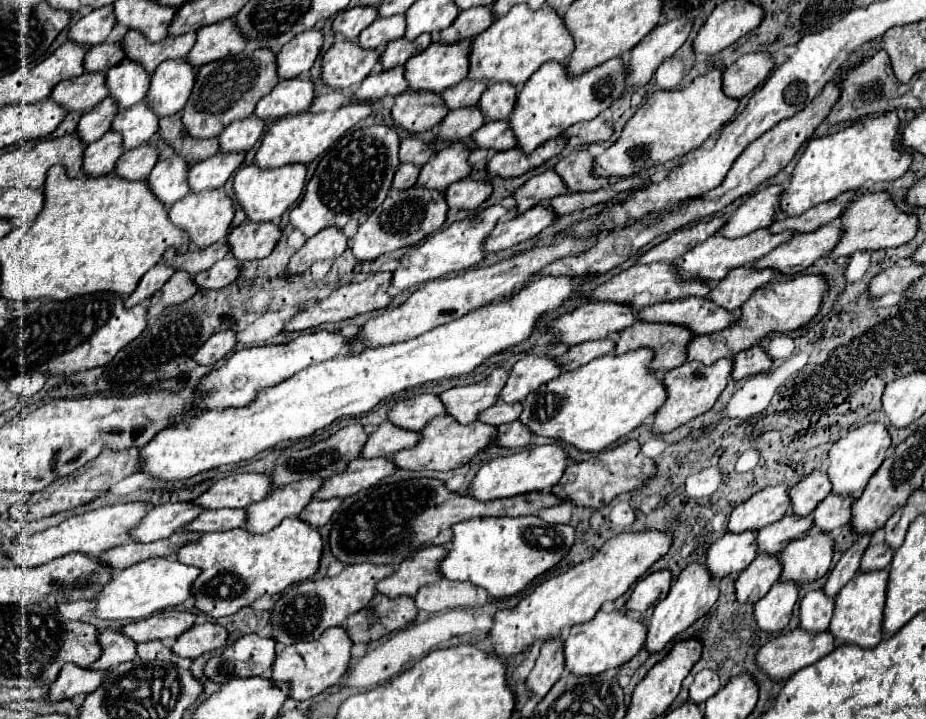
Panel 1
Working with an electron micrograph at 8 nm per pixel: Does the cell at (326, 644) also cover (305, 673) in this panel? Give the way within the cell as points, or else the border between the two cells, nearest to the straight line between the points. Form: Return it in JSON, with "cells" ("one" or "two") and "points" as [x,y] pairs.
{"cells":"one","points":[[334,657]]}

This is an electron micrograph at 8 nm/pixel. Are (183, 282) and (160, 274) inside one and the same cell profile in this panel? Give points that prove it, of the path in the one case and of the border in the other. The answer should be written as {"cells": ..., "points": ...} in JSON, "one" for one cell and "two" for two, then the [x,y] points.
{"cells":"two","points":[[148,302],[152,296],[155,296],[155,293],[162,289],[162,286],[170,280],[177,270]]}

